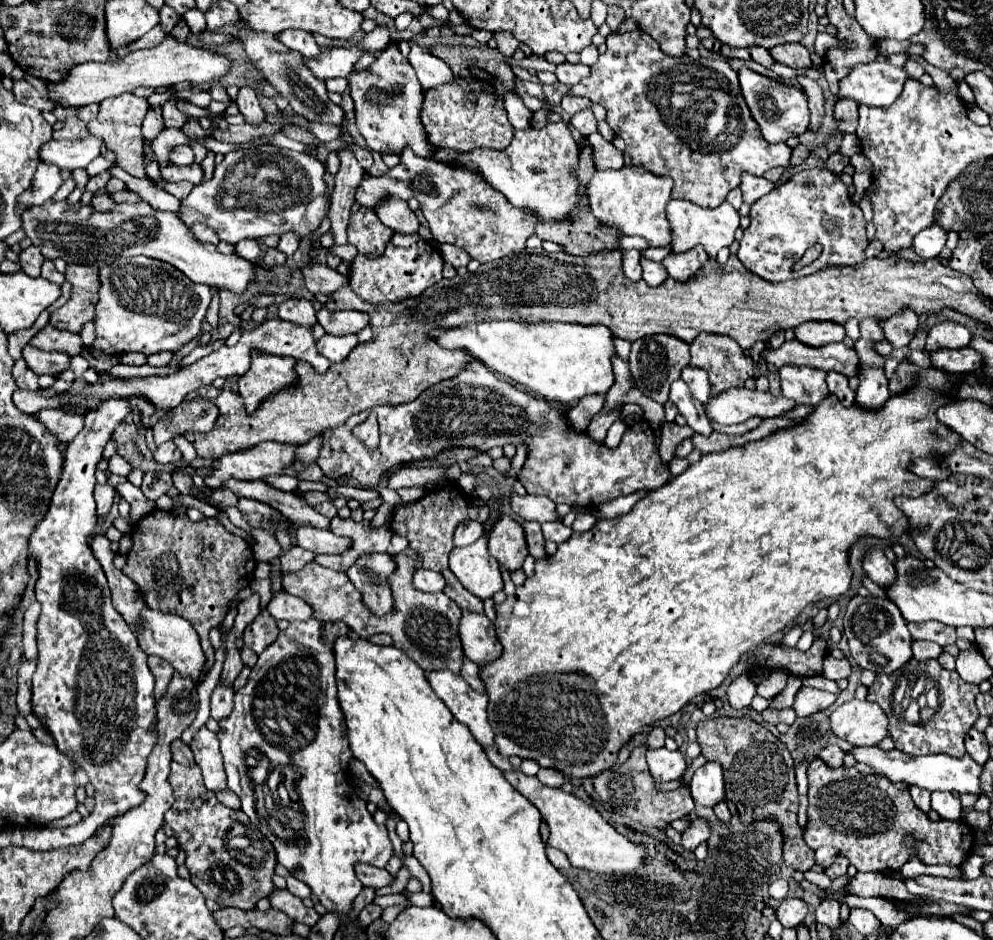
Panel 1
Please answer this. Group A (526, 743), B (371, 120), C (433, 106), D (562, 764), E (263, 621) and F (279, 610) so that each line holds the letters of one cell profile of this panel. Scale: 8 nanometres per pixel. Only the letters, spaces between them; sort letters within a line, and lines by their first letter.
A D
B
C
E
F

